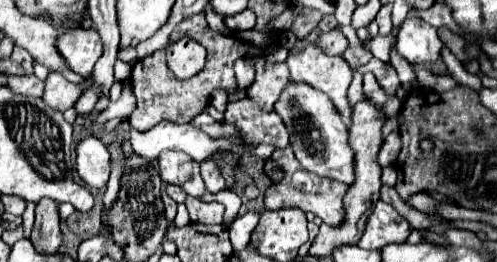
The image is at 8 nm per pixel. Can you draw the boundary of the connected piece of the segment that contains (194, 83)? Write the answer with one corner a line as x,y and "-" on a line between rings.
182,21
176,25
176,29
170,35
170,43
190,37
198,41
206,49
206,65
200,73
186,81
178,81
174,73
166,65
166,51
154,51
152,55
144,57
136,65
132,65
132,91
136,95
136,111
130,115
130,123
138,131
148,131
156,127
162,121
172,121
172,123
188,123
192,117
202,113
202,109
210,101
210,93
218,87
228,89
230,93
236,91
236,77
232,75
232,63
236,59
246,57
248,49
222,49
222,37
212,39
212,29
210,27
198,27
196,21

